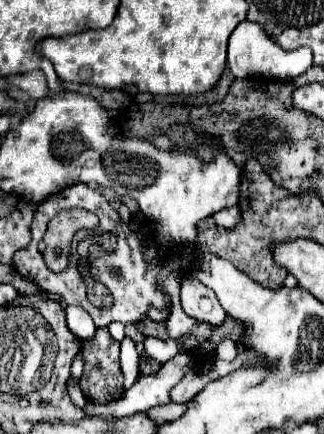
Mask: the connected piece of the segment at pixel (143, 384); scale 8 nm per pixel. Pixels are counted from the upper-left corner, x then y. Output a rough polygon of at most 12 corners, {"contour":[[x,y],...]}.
{"contour":[[177,353],[159,373],[139,377],[109,405],[87,403],[87,415],[127,417],[171,403],[171,389],[195,367]]}

